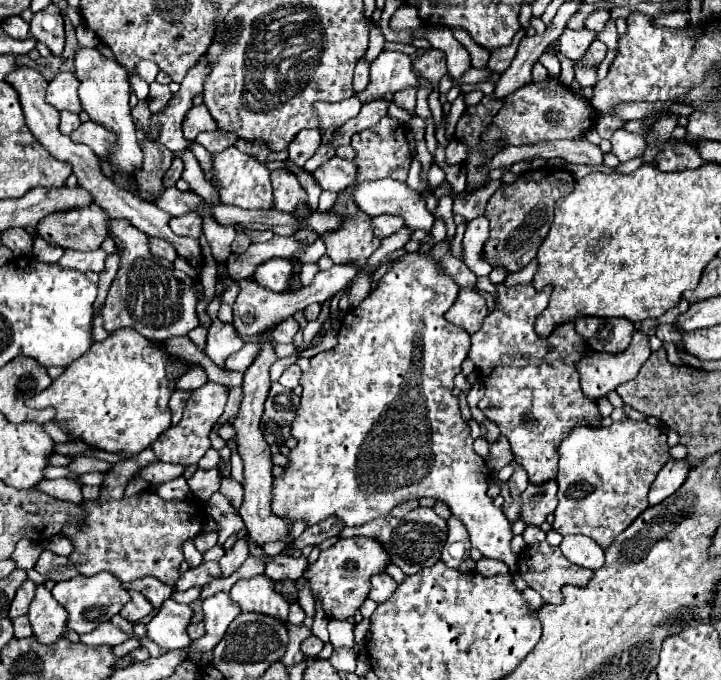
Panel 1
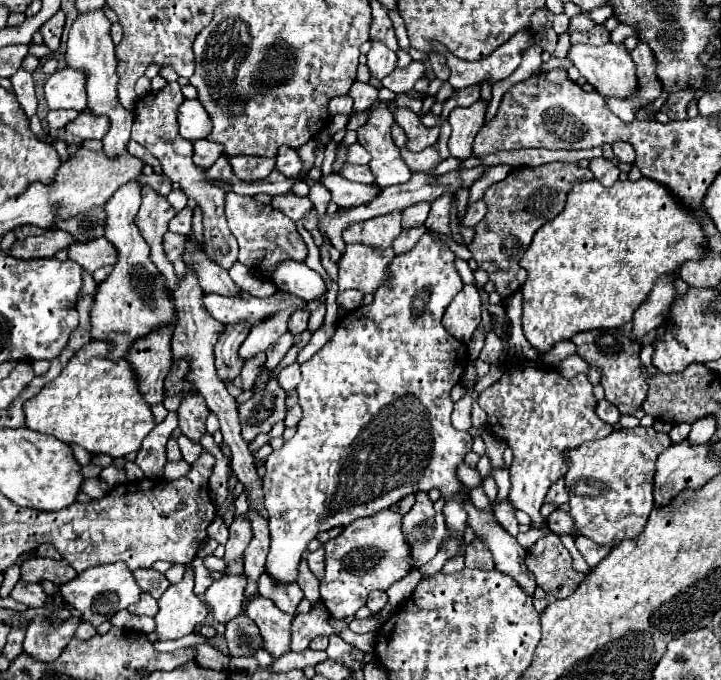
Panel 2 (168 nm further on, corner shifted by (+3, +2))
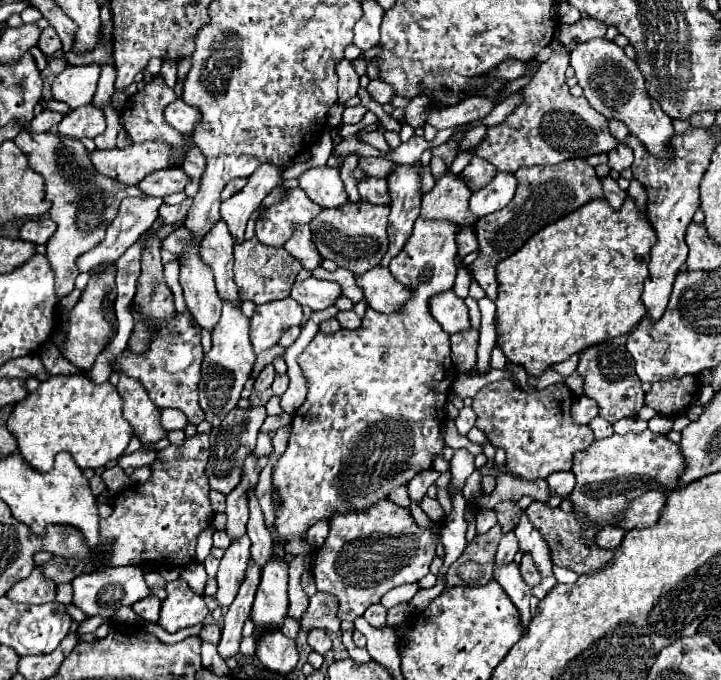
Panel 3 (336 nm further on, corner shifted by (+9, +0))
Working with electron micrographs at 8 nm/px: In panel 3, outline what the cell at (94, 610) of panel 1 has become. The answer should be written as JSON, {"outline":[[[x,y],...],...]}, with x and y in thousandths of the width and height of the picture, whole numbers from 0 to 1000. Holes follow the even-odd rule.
{"outline":[[[160,832],[137,841],[107,847],[101,856],[101,888],[112,894],[121,906],[154,909],[165,891],[184,891],[207,874],[207,865],[198,853],[198,838],[190,832]]]}

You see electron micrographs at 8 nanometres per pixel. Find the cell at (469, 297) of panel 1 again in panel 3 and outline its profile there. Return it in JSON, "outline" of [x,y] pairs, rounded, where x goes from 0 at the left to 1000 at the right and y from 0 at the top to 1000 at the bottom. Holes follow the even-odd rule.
{"outline":[[[628,426],[601,435],[595,459],[620,491],[634,491],[653,482],[650,453],[642,444],[642,438],[637,438]]]}

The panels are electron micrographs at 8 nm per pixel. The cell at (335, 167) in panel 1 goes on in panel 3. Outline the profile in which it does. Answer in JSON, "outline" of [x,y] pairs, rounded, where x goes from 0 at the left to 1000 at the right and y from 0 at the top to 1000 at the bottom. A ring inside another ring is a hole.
{"outline":[[[509,259],[509,265],[498,265],[495,268],[495,276],[498,276],[498,285],[501,285],[501,291],[506,297],[515,297],[515,300],[540,300],[537,265]]]}

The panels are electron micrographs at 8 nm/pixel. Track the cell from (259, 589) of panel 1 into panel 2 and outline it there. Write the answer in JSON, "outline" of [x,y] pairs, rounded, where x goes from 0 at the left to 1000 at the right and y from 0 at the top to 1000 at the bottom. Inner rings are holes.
{"outline":[[[359,876],[356,882],[345,885],[340,903],[359,921],[362,938],[365,938],[365,953],[379,965],[387,968],[398,962],[404,953],[404,915],[401,903],[384,897],[373,879]]]}

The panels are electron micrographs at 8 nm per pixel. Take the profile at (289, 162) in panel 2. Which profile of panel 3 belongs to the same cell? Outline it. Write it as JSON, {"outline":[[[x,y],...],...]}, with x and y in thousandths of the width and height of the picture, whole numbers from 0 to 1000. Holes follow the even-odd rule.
{"outline":[[[362,241],[345,262],[343,274],[307,300],[307,321],[315,326],[323,350],[337,347],[348,315],[359,306],[365,291],[381,274],[390,271],[393,271],[393,247],[381,247],[379,241]]]}

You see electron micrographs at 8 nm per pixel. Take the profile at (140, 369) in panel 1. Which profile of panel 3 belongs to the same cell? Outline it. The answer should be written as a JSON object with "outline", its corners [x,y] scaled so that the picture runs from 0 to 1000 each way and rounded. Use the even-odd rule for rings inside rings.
{"outline":[[[121,547],[98,553],[68,553],[35,588],[18,597],[10,629],[21,638],[29,671],[54,694],[74,688],[76,668],[90,662],[107,685],[137,688],[171,671],[184,641],[182,624],[168,606],[171,588],[154,562],[132,565]]]}

